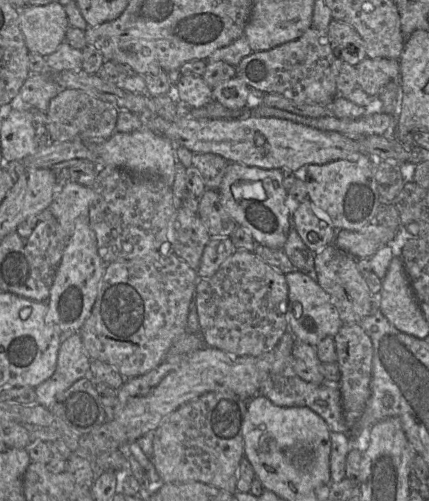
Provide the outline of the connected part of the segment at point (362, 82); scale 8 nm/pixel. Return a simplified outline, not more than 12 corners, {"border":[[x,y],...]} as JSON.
{"border":[[366,58],[358,86],[377,97],[400,78],[397,59]]}

